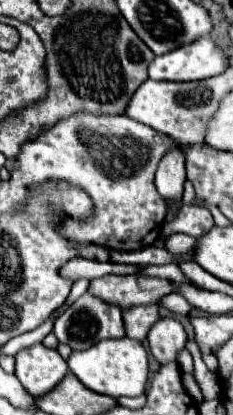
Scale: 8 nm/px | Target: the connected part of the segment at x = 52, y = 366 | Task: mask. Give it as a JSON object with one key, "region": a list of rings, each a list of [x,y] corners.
{"region":[[[34,344],[20,350],[16,356],[16,378],[34,396],[44,396],[50,392],[68,372],[66,360],[52,348],[44,344]]]}

